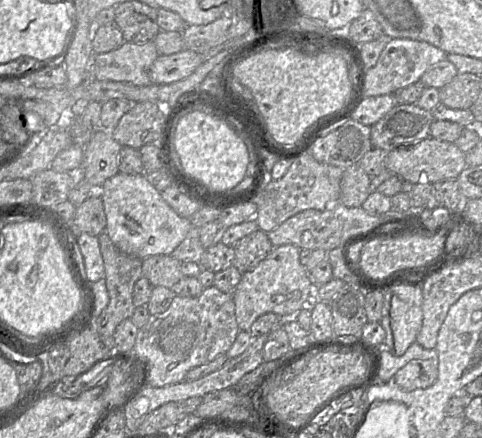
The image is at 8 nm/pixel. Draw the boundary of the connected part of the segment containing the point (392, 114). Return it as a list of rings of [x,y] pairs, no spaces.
[[[416,103],[397,104],[371,127],[371,144],[386,152],[430,137],[431,112]]]

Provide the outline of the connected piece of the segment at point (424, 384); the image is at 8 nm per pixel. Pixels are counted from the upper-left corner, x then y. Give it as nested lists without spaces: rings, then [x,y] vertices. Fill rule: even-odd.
[[[413,359],[396,372],[392,383],[405,391],[425,389],[438,377],[438,362],[431,359]]]

